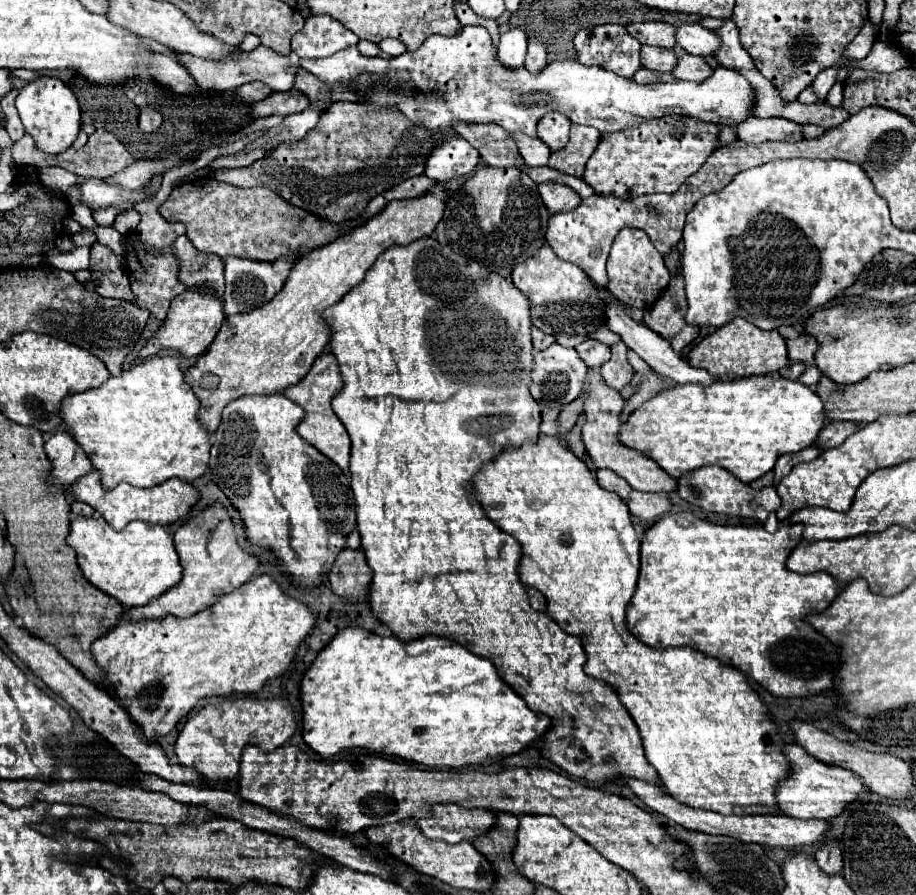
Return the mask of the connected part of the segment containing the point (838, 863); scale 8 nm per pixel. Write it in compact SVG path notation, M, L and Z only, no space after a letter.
M825 841L823 847L815 853L815 859L819 867L823 867L825 873L841 873L843 861L841 861L841 847L837 841Z

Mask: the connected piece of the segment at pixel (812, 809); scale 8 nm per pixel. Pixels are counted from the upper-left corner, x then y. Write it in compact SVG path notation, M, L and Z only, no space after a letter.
M783 745L783 755L791 763L789 777L779 781L775 789L777 807L781 809L783 815L797 819L831 819L843 811L845 803L863 797L863 793L867 793L867 787L863 787L859 777L855 777L847 769L823 765L799 745Z

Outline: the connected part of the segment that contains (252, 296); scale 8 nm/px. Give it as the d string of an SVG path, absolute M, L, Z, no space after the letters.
M227 257L225 259L225 291L223 291L225 315L249 313L249 311L269 303L285 285L285 279L287 279L291 267L293 267L291 257L287 257L283 261L275 261L271 265L259 263L259 261L249 261L249 259L239 259L239 257Z

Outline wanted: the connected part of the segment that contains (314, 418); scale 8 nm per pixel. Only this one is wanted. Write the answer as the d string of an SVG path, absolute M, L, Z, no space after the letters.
M329 353L329 355L323 355L323 357L317 357L313 367L309 369L309 373L293 387L289 387L285 391L285 395L289 399L293 399L295 403L299 403L303 409L305 409L305 419L303 423L299 423L297 427L297 433L307 441L311 443L317 451L321 451L325 457L329 457L341 471L347 471L349 469L349 453L351 453L351 441L349 441L349 435L343 427L343 423L339 421L339 417L333 413L331 409L331 399L335 393L339 393L341 389L341 377L339 377L339 369L337 369L337 361L335 357Z

